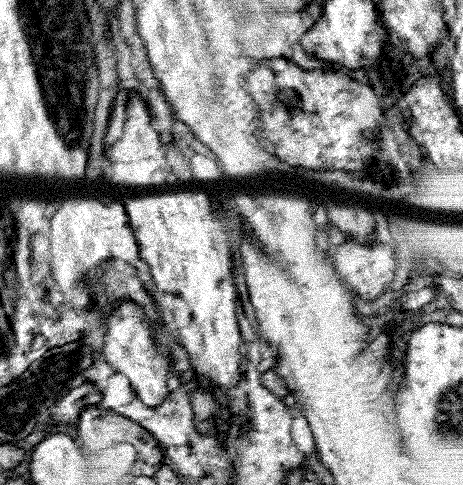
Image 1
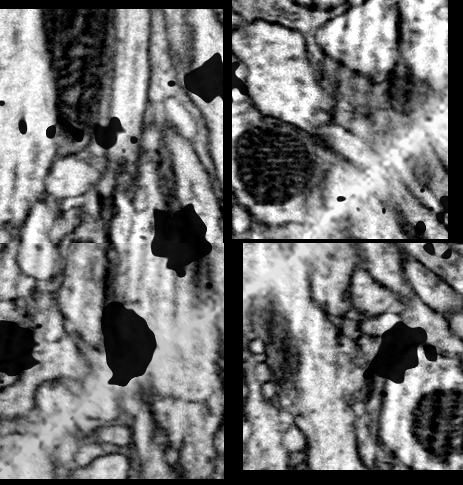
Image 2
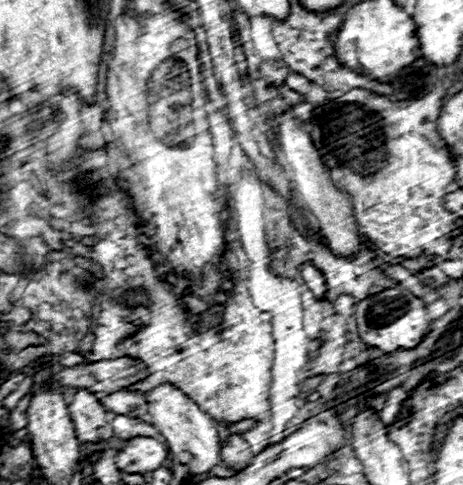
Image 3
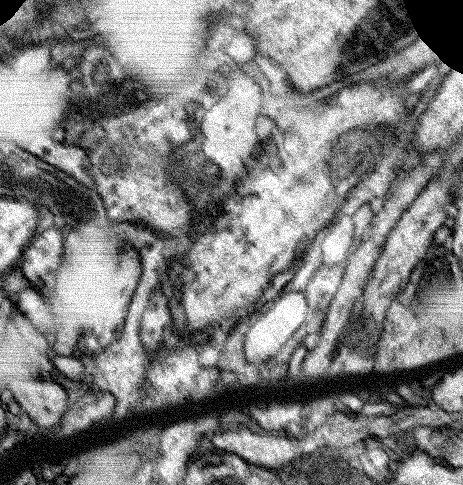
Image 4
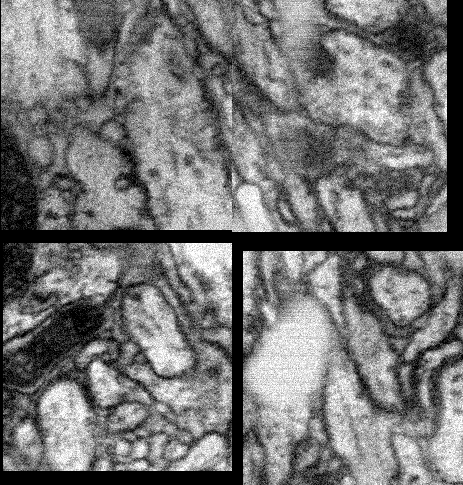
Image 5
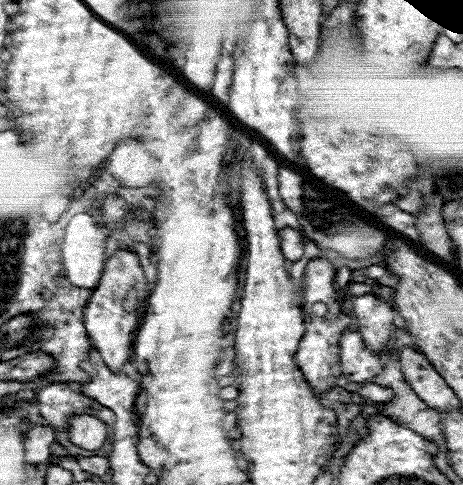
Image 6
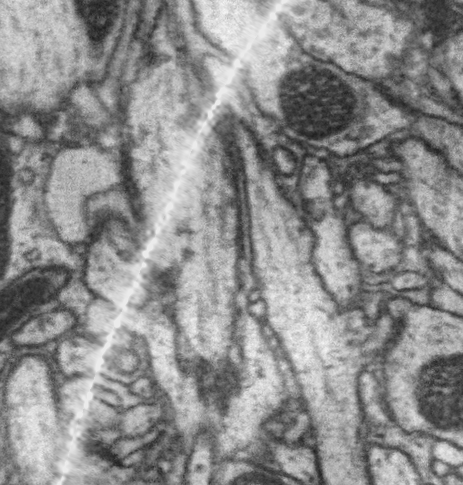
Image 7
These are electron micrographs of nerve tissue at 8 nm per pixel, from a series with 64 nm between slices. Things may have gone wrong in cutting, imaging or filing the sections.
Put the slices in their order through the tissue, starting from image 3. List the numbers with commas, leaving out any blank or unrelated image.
3, 4, 5, 1, 7, 6, 2

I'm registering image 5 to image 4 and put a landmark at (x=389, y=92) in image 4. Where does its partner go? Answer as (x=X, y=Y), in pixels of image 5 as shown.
(x=149, y=1)

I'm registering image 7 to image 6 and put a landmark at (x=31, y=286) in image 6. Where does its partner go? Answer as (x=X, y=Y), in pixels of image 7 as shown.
(x=23, y=254)

